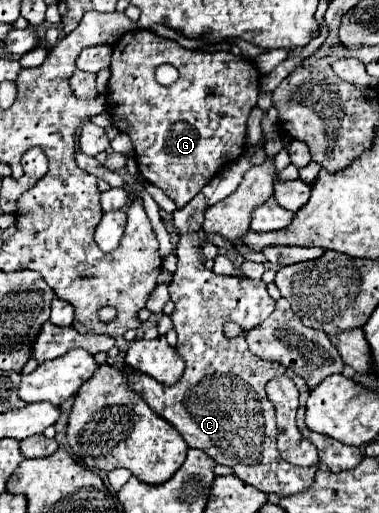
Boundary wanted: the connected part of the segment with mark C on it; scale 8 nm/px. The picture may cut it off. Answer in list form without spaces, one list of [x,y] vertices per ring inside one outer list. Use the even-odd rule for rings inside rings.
[[[242,155],[238,163],[232,163],[226,167],[226,171],[210,179],[210,183],[182,211],[174,211],[174,225],[180,233],[180,243],[176,247],[178,269],[168,291],[170,301],[174,303],[170,317],[178,333],[178,353],[186,363],[182,379],[166,387],[154,379],[148,379],[144,373],[134,373],[134,369],[128,369],[124,375],[128,377],[130,389],[140,393],[148,407],[184,437],[188,447],[202,449],[216,463],[232,467],[236,477],[258,491],[286,497],[300,493],[314,483],[314,467],[294,467],[286,463],[278,455],[274,443],[274,407],[270,407],[264,387],[266,381],[288,373],[288,369],[280,363],[264,361],[252,355],[246,335],[226,339],[222,333],[222,325],[226,321],[238,321],[244,333],[258,327],[274,311],[274,299],[266,293],[266,285],[260,279],[216,275],[204,267],[200,257],[204,211],[210,205],[226,199],[238,187],[242,175],[250,167],[252,163]]]

